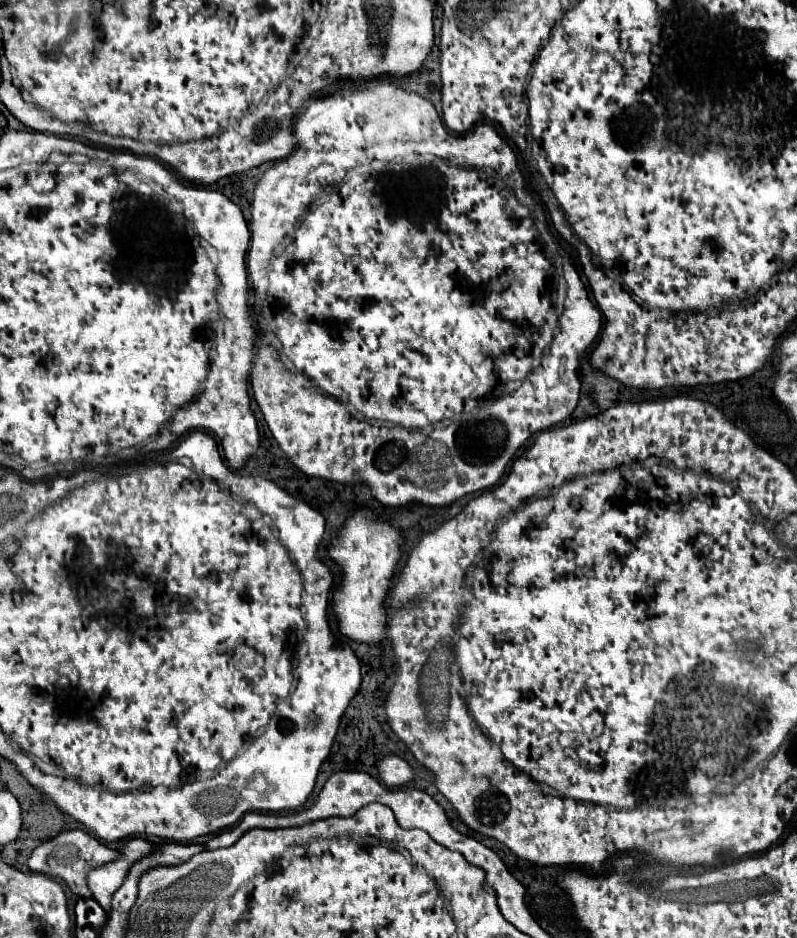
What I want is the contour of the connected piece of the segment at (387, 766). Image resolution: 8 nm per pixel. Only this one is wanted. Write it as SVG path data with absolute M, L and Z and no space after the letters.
M385 756L379 762L379 776L387 786L403 786L413 780L413 770L403 758Z

